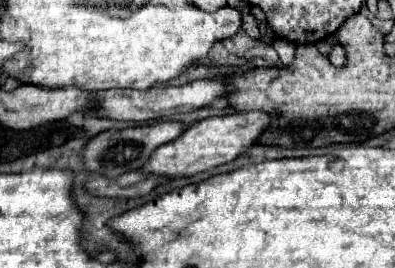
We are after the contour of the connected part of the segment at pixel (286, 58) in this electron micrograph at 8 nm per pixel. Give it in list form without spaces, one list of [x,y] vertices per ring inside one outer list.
[[[276,39],[274,41],[274,49],[280,53],[280,61],[284,65],[290,65],[294,61],[294,45],[284,41],[284,39]]]

